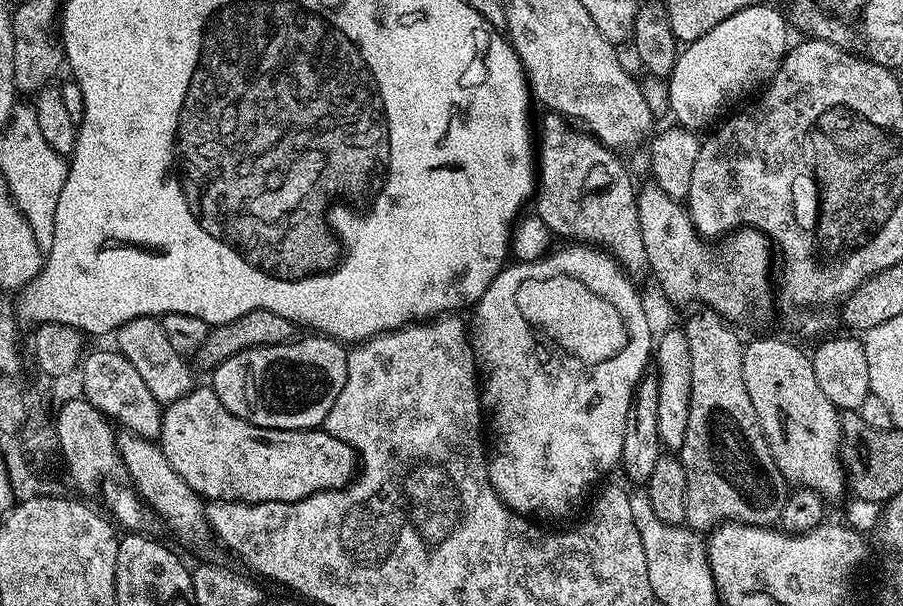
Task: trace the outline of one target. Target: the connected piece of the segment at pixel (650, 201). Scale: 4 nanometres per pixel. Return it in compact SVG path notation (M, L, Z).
M655 182L639 189L636 205L648 266L666 299L676 304L712 308L729 322L767 318L768 311L774 308L774 245L764 233L757 228L737 228L717 243L721 244L716 252L708 252L705 237L696 231L687 207L666 195Z

